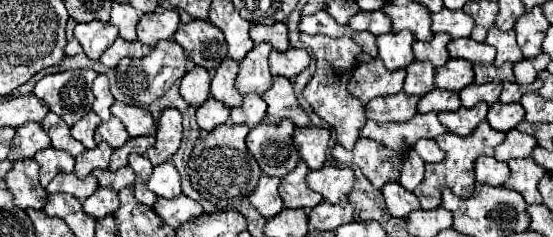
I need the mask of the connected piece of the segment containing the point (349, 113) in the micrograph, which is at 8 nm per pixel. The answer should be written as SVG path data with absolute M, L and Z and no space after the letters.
M301 33L301 41L303 41L305 47L313 49L315 65L317 65L311 81L303 89L303 97L313 107L313 111L335 129L337 141L345 149L353 149L355 141L359 139L359 129L367 121L365 105L361 105L361 101L351 97L349 91L347 91L349 73L353 73L353 69L357 65L355 57L361 53L361 49L357 49L357 45L353 45L353 39L349 39L349 37L331 39L331 37L325 37L325 35L305 35L305 33Z

